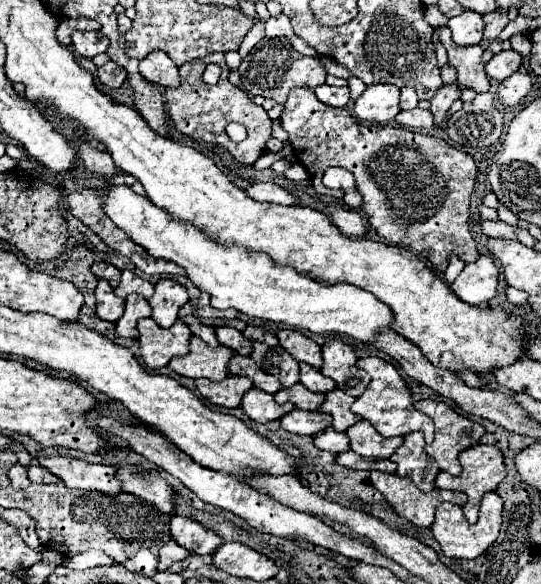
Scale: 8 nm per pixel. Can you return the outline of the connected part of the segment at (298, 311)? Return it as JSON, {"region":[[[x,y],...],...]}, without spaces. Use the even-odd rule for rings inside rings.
{"region":[[[108,184],[106,188],[110,192],[102,208],[120,230],[124,230],[126,236],[140,244],[152,258],[178,264],[196,288],[210,294],[210,304],[218,310],[234,308],[242,314],[288,324],[292,328],[316,334],[338,332],[364,342],[374,338],[376,332],[390,328],[390,308],[378,302],[370,292],[362,292],[358,286],[326,286],[314,282],[290,266],[274,264],[274,260],[262,252],[250,252],[242,246],[222,246],[216,240],[210,240],[190,222],[172,218],[164,208],[154,206],[148,198],[138,196],[124,184]]]}

